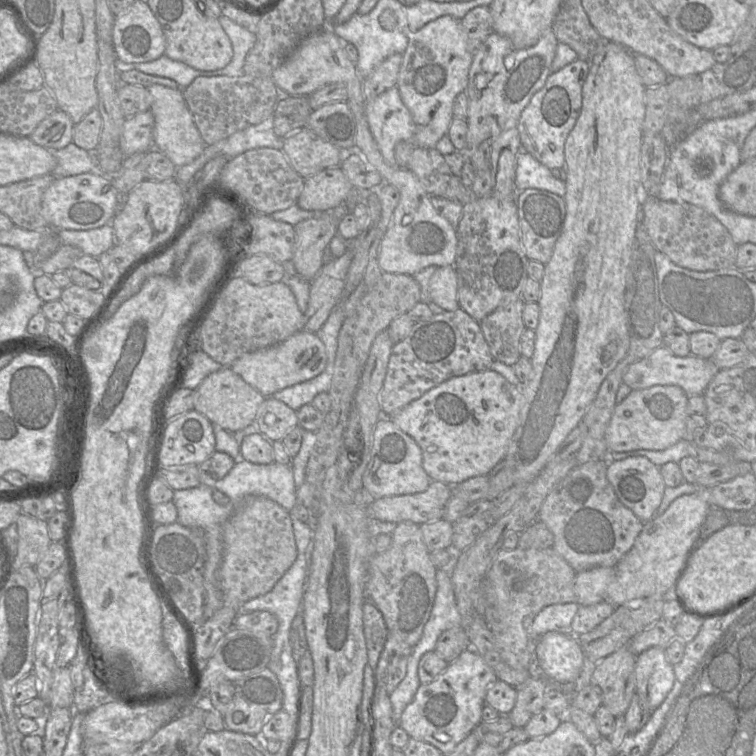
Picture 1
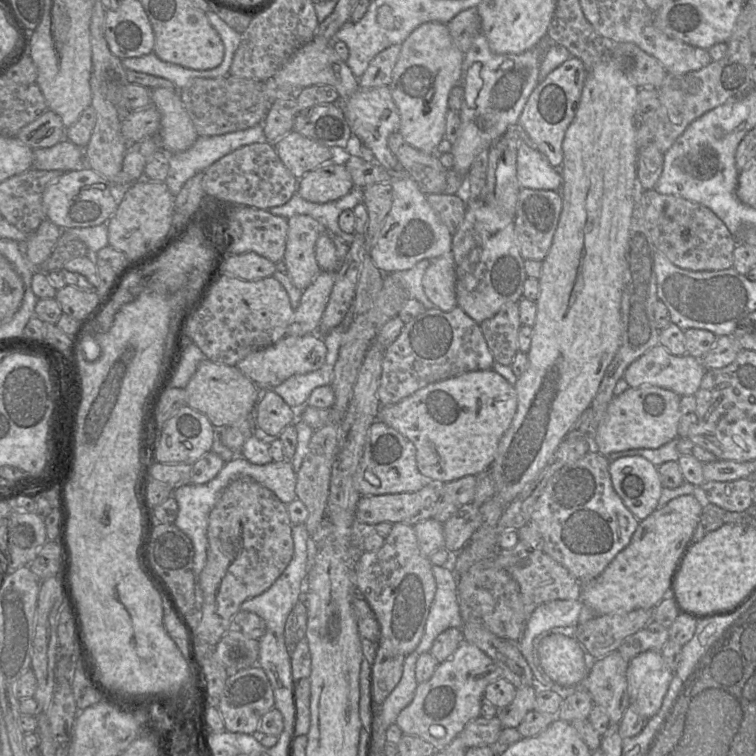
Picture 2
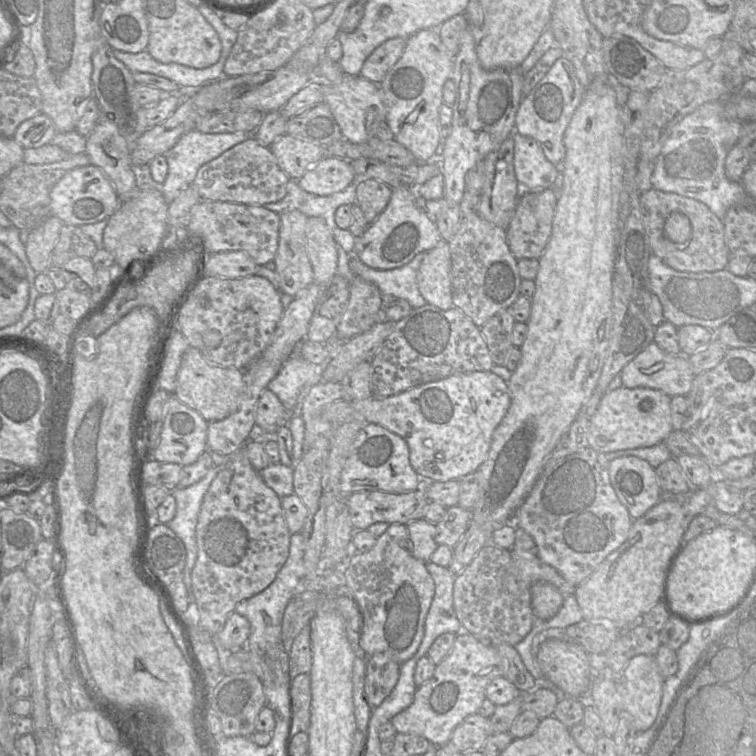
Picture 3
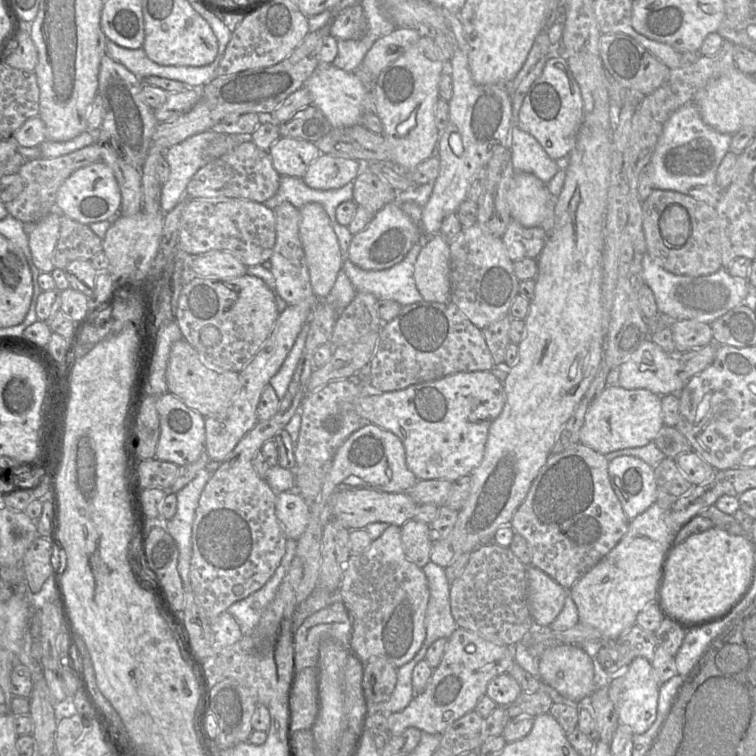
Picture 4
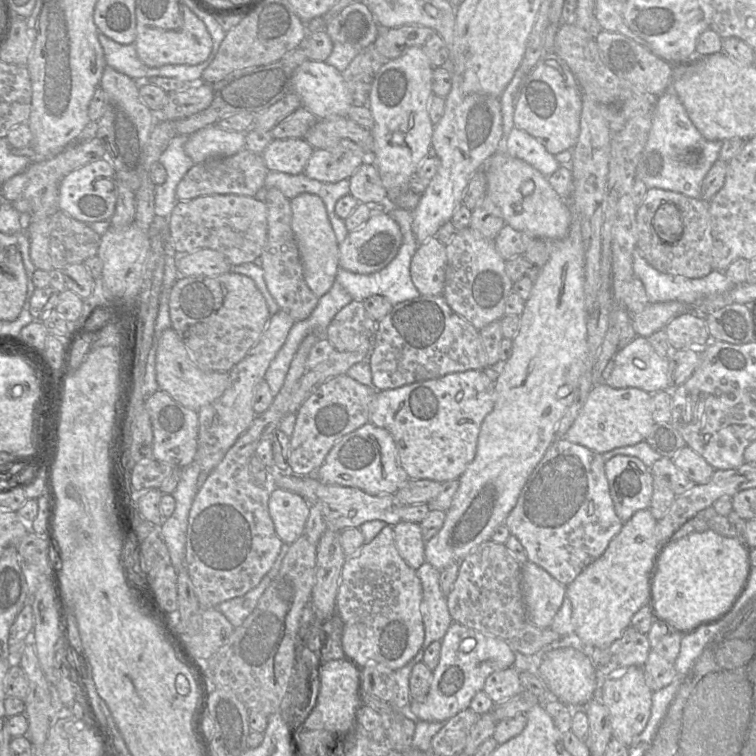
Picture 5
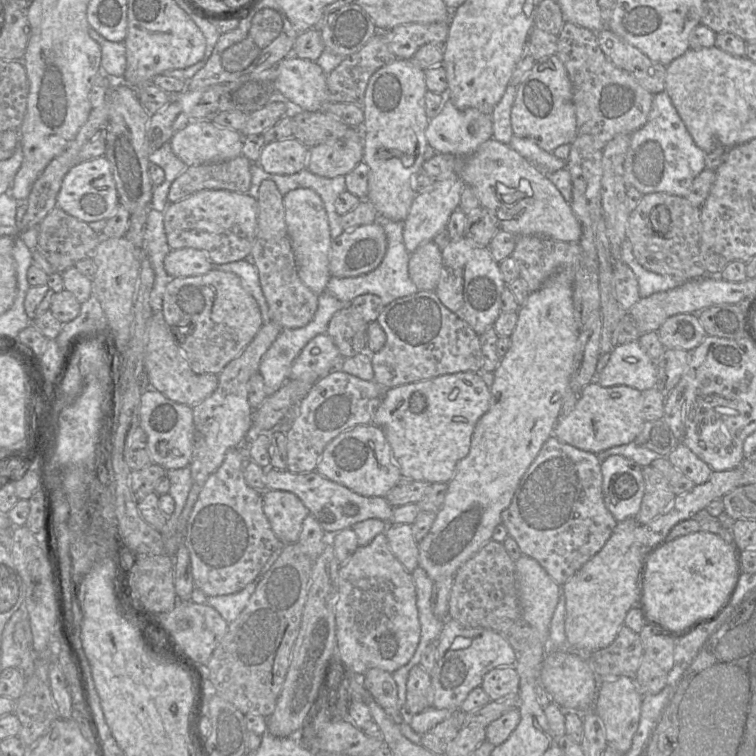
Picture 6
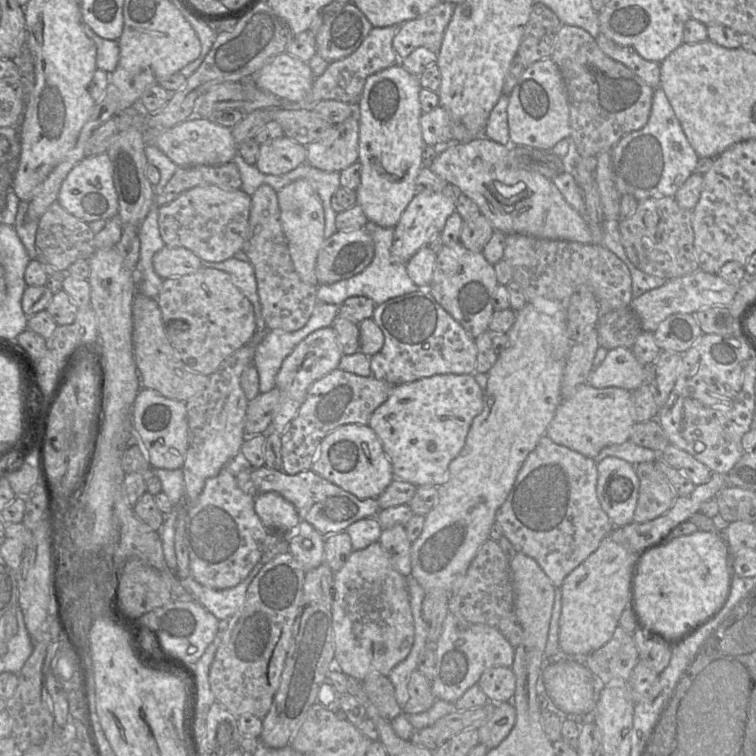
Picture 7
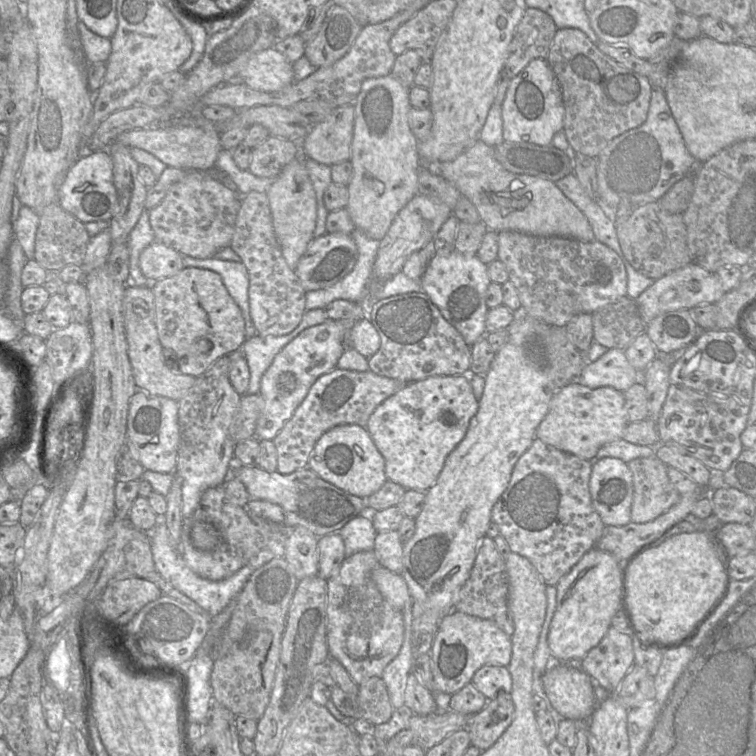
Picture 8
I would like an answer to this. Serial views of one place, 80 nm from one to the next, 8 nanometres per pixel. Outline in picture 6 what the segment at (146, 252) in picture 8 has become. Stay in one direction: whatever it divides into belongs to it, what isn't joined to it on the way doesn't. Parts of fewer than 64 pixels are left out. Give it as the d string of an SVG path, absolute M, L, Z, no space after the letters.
M194 248L171 250L164 259L164 269L170 277L202 275L214 268L207 254Z

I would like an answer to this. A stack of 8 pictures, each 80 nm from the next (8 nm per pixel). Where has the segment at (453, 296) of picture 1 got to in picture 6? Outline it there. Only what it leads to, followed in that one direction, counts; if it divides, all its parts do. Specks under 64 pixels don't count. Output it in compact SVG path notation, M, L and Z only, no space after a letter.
M433 240L423 243L408 262L408 274L419 290L434 291L442 269L442 250Z

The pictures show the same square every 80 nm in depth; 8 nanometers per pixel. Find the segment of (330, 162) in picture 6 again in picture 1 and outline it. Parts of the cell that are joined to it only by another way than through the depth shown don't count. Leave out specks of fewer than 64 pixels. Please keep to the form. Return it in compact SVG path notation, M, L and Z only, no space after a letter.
M340 166L323 169L304 179L297 199L303 210L333 210L349 197L352 185Z

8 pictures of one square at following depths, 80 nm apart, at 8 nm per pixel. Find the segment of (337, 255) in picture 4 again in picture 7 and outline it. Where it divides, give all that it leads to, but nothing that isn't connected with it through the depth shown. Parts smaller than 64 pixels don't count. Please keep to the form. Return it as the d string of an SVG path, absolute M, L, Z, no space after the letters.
M298 179L277 191L280 222L297 275L307 284L318 286L315 273L318 252L325 240L324 210L320 197L305 179Z

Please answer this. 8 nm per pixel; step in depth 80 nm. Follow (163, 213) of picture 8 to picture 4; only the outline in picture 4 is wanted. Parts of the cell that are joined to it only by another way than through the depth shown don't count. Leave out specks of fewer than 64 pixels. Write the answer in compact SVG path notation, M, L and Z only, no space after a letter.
M229 197L187 198L179 223L179 252L194 256L211 250L226 251L246 267L261 265L273 253L275 225L274 211L263 203Z

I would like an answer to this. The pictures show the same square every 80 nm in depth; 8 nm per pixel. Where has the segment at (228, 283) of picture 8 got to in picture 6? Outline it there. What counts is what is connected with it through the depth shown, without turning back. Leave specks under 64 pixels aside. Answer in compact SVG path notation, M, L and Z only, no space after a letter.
M238 260L226 264L214 264L214 268L236 274L241 279L245 288L256 300L260 308L263 324L270 321L268 304L260 286L258 270L254 264L245 260Z

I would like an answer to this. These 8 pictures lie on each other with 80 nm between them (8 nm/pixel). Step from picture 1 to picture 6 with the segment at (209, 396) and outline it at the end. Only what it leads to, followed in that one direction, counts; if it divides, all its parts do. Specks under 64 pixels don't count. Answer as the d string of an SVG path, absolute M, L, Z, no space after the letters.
M163 312L153 313L149 321L148 344L145 350L144 367L150 388L154 388L174 402L189 407L194 407L201 403L218 386L218 375L197 374L190 368L181 347L164 320Z

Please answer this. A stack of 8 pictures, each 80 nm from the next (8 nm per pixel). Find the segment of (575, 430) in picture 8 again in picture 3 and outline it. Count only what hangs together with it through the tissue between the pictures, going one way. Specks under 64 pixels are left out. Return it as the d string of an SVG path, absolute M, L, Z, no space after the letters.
M624 386L603 394L595 413L589 419L588 445L601 453L642 447L662 442L673 430L671 397L660 390Z

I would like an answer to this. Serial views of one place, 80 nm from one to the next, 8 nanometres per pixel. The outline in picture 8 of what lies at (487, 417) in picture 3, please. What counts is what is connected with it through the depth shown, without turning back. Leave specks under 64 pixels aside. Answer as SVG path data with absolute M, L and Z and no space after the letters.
M462 374L437 375L408 383L379 404L366 429L384 457L387 479L406 490L431 488L447 456L464 438L478 406L470 381Z

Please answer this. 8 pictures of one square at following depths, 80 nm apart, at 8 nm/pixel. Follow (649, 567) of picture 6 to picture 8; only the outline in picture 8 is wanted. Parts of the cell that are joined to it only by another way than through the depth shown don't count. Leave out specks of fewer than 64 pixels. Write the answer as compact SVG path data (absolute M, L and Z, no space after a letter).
M707 531L677 534L638 554L627 565L622 584L623 608L633 629L648 643L683 636L704 612L716 610L723 601L728 567L716 535Z

